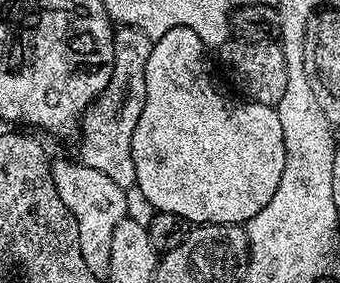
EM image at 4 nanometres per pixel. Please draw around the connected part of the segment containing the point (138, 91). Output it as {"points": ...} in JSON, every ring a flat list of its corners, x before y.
{"points":[[115,27,115,64,111,80,81,116,78,158,84,167,92,167,97,169,97,173,105,173,105,177,117,181,117,185,124,189,135,186,131,142,133,129,137,129,137,121,141,117,141,109,145,109,145,65,149,61,152,42,146,33,136,27]]}

